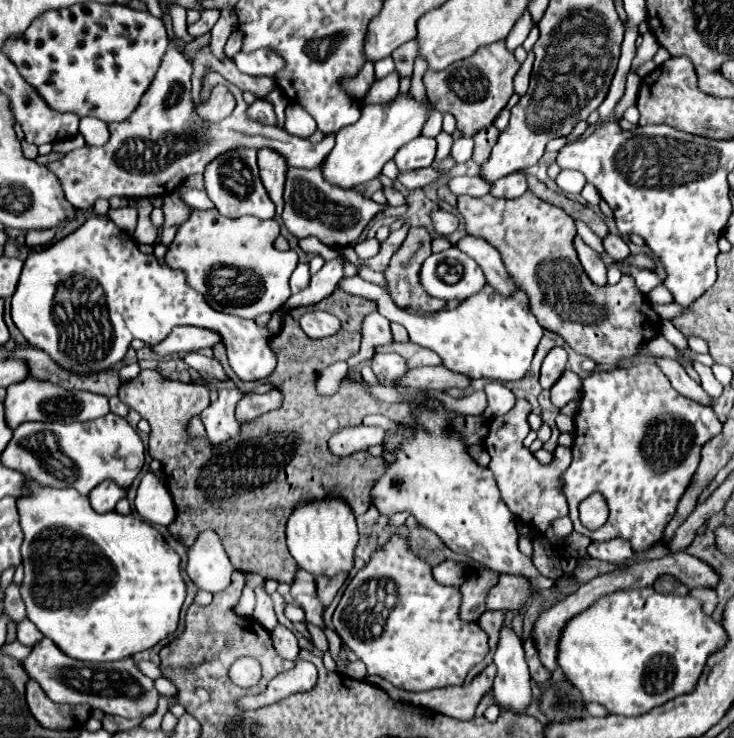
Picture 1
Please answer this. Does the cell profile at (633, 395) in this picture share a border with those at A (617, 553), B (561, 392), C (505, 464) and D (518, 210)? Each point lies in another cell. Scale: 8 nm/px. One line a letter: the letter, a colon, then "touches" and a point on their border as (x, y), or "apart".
A: touches (619, 538)
B: touches (580, 390)
C: touches (562, 482)
D: touches (608, 369)

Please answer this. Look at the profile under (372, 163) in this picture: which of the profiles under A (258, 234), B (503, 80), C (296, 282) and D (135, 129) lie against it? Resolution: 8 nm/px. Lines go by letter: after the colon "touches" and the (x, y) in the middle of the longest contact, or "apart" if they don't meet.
A: apart
B: touches (431, 102)
C: apart
D: touches (330, 152)

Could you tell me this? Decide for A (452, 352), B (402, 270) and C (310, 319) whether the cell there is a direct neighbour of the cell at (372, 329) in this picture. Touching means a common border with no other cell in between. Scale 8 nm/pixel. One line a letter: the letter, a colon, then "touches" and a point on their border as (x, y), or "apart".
A: touches (383, 316)
B: apart
C: apart

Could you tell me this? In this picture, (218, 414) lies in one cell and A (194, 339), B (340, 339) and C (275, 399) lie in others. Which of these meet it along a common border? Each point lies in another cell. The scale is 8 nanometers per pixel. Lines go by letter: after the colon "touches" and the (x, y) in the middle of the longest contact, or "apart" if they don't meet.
A: apart
B: touches (223, 441)
C: touches (236, 408)

